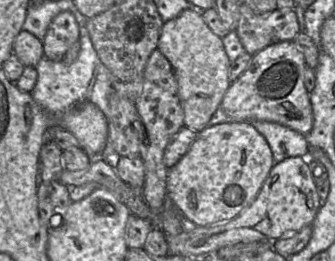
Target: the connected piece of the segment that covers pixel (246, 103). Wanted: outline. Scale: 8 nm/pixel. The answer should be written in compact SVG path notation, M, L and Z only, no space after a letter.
M293 41L272 44L252 56L247 69L230 84L221 107L233 122L269 121L307 135L313 127L313 111L304 85L305 69L304 55Z

